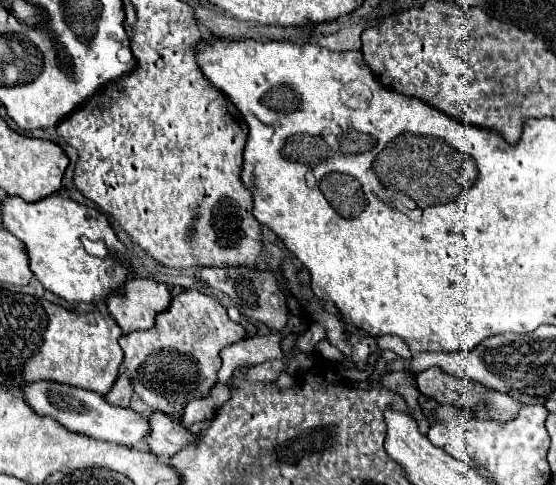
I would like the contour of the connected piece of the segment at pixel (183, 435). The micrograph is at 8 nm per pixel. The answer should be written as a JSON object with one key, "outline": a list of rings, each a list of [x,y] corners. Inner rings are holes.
{"outline":[[[162,412],[150,414],[150,426],[152,432],[146,438],[146,442],[150,450],[160,458],[170,458],[172,454],[176,454],[178,450],[196,440],[196,436],[190,434],[176,418],[166,416]]]}

